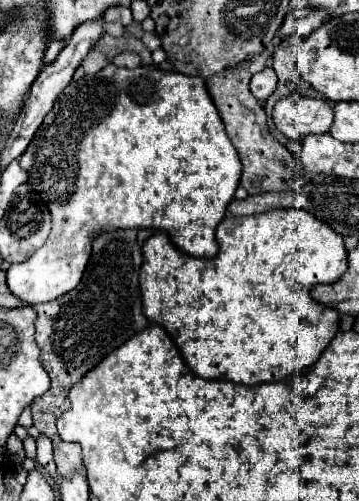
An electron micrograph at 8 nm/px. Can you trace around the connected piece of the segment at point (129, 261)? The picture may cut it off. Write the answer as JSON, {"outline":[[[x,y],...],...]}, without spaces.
{"outline":[[[115,230],[109,234],[101,234],[93,242],[93,254],[79,286],[63,298],[57,298],[55,302],[33,306],[37,312],[35,338],[41,348],[41,364],[51,378],[51,388],[31,404],[33,426],[41,434],[51,438],[55,464],[61,474],[69,474],[79,466],[83,468],[81,446],[63,442],[55,428],[57,418],[71,406],[69,390],[107,354],[111,354],[131,336],[139,334],[149,326],[149,320],[143,316],[141,310],[141,292],[137,282],[139,268],[141,246],[137,244],[137,230]]]}

